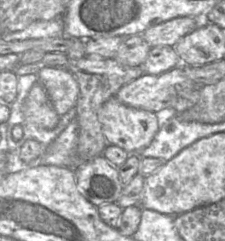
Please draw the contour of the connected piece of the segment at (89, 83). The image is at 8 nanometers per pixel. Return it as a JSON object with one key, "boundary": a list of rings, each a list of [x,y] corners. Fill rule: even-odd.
{"boundary":[[[84,56],[80,59],[67,59],[65,69],[70,71],[79,86],[79,96],[75,105],[78,123],[77,155],[81,162],[88,162],[96,156],[101,156],[108,145],[98,120],[98,111],[101,106],[125,84],[143,75],[139,66],[131,67],[119,64],[113,58]]]}

